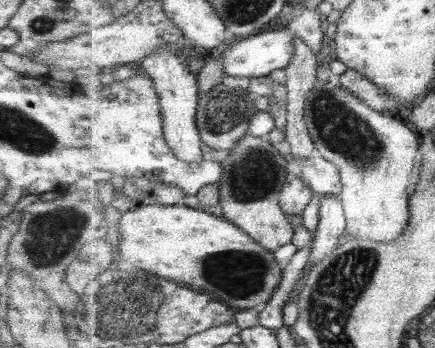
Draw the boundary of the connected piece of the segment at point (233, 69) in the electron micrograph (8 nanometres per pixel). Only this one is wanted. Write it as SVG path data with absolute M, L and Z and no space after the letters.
M288 27L270 29L262 33L254 33L240 39L236 45L224 50L224 72L228 76L266 77L276 69L286 71L295 54L295 37Z

